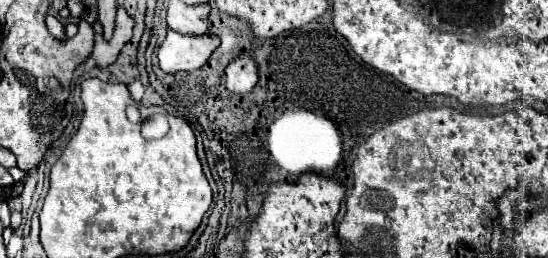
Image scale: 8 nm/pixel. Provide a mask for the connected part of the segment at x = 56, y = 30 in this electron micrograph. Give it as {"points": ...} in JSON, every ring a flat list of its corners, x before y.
{"points":[[46,16,46,26,48,26,48,30,50,30,50,34,54,36,54,38,58,38,58,40,64,40,66,36,64,36,64,26,54,18,54,16]]}

